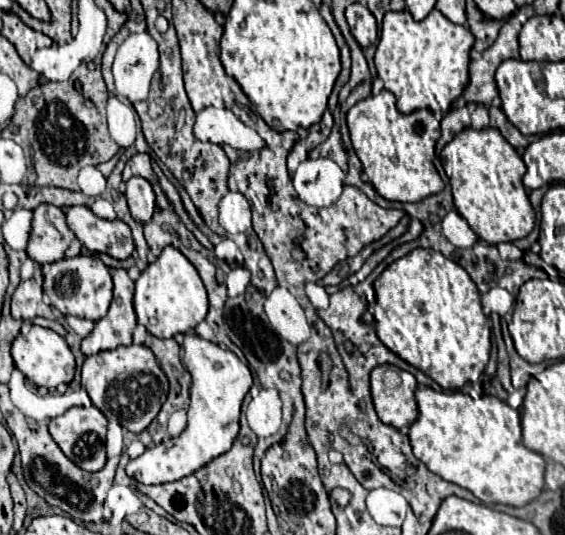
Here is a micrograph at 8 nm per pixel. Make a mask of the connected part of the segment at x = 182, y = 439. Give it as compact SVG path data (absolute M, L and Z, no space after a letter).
M195 333L185 335L181 361L193 377L191 405L187 409L187 427L179 437L171 437L167 443L157 443L145 449L141 457L129 461L127 475L145 485L177 481L229 451L239 433L239 413L243 397L253 385L249 367L239 361L233 351L221 349L217 343L205 341Z

